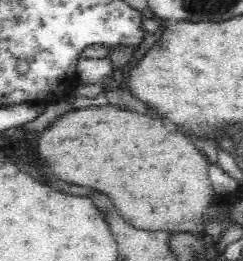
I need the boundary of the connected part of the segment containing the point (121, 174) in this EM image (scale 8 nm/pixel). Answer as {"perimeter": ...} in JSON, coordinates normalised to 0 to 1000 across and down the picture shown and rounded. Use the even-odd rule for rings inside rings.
{"perimeter":[[[481,406],[342,414],[235,452],[160,529],[152,575],[160,598],[185,605],[193,628],[210,636],[218,674],[317,713],[366,713],[416,728],[465,766],[465,782],[498,812],[498,835],[523,843],[539,866],[605,889],[683,885],[695,897],[802,889],[844,900],[827,828],[860,789],[872,789],[872,766],[889,751],[852,667],[864,628],[852,605],[778,544],[778,529],[761,529],[737,498],[695,506],[671,483],[671,467],[572,444],[564,429],[523,421],[498,429]]]}

